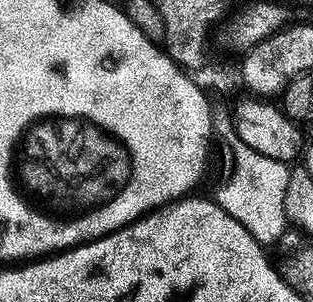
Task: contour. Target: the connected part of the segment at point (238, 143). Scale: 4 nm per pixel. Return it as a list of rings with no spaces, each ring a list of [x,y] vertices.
[[[226,111],[214,115],[214,132],[230,146],[232,174],[224,188],[214,194],[215,203],[238,222],[264,246],[278,241],[289,227],[289,211],[286,207],[287,186],[291,178],[289,165],[282,160],[267,158],[245,145],[235,132],[233,117]]]

